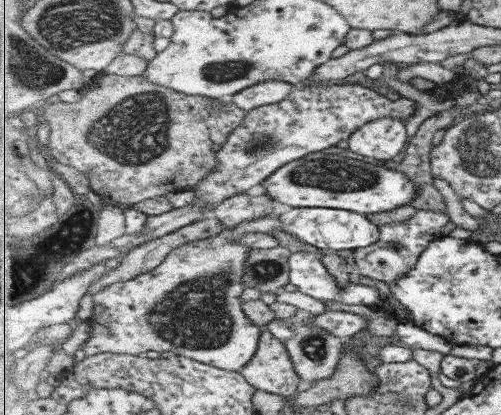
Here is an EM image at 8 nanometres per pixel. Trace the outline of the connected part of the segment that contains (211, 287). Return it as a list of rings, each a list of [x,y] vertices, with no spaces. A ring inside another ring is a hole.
[[[276,215],[246,221],[234,228],[225,229],[214,237],[181,245],[153,271],[126,282],[114,283],[100,291],[93,296],[93,332],[82,346],[83,355],[115,353],[140,356],[146,351],[172,351],[176,355],[184,355],[218,368],[242,371],[257,354],[264,329],[255,325],[242,310],[243,294],[247,289],[244,281],[247,275],[248,254],[253,251],[253,247],[240,239],[246,233],[273,232],[282,230],[282,227],[284,222]]]

